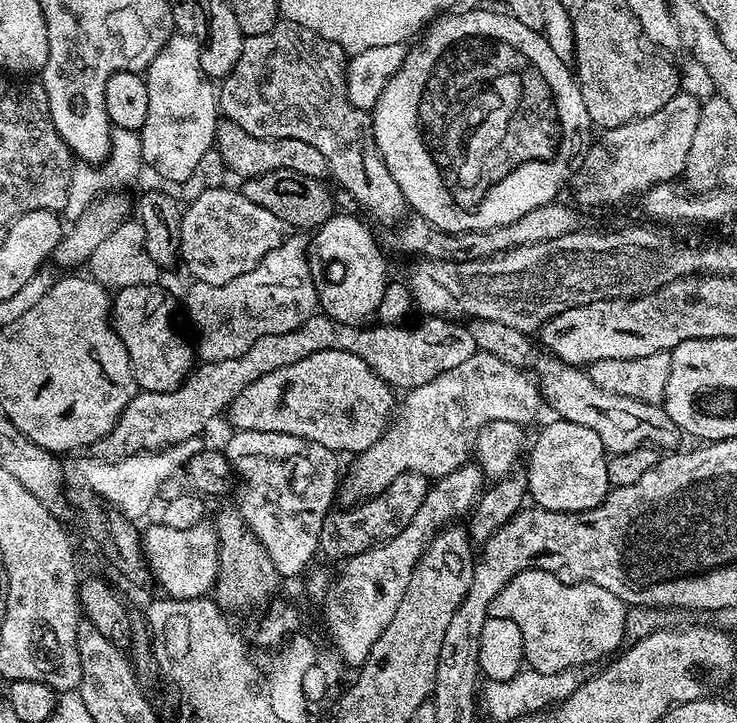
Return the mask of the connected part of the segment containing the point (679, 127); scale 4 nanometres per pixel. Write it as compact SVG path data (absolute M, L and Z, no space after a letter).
M687 90L681 91L662 110L650 114L641 120L626 122L626 126L610 128L599 133L600 141L593 143L585 151L575 173L576 196L584 204L616 204L627 196L639 197L647 188L656 184L675 181L683 173L686 158L690 154L690 146L694 142L694 130L698 130L698 122L702 111L701 101L695 100Z

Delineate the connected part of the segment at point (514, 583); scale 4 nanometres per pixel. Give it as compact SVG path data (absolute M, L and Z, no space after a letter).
M528 568L524 572L519 572L514 578L510 578L498 595L490 602L488 607L489 616L494 618L510 618L518 625L518 630L522 630L522 642L524 643L524 658L529 669L542 674L556 674L558 671L566 669L578 669L590 665L591 660L603 661L614 648L621 647L620 642L626 637L626 625L628 622L629 609L623 600L619 600L614 594L610 594L610 590L602 590L602 586L594 586L593 584L568 584L564 580L559 580L552 572L543 572L537 568Z

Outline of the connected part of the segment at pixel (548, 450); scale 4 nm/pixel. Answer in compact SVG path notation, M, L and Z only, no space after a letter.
M553 419L553 424L548 424L536 436L536 441L531 441L528 456L528 496L531 503L538 508L554 510L555 512L585 512L598 506L608 497L610 485L608 482L608 456L598 434L586 426L578 425L574 421Z

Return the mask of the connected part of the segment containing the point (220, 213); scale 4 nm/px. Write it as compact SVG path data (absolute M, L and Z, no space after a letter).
M230 188L206 190L183 209L180 218L179 259L182 264L184 260L191 279L201 284L222 286L234 282L234 278L254 270L270 250L282 246L286 239L286 225L277 216L254 206L243 191L231 192Z

